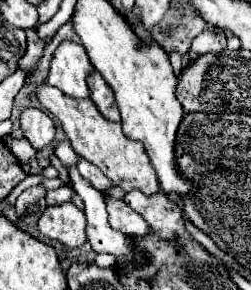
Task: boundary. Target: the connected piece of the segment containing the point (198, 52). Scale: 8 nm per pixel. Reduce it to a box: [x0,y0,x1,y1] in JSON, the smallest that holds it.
[188,31,226,61]

